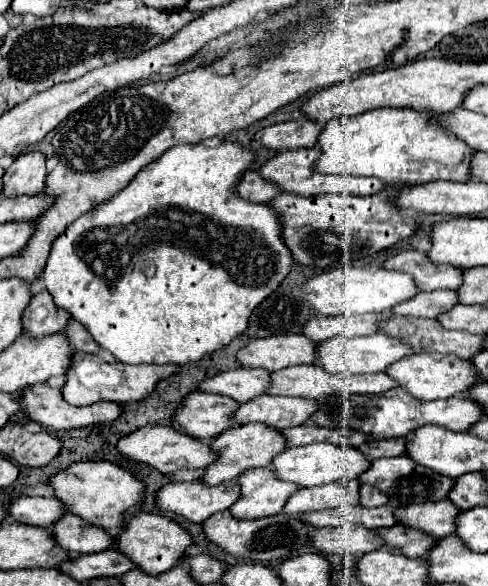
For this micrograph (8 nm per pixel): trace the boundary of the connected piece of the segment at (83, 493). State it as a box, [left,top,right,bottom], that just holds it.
[49,460,143,534]

